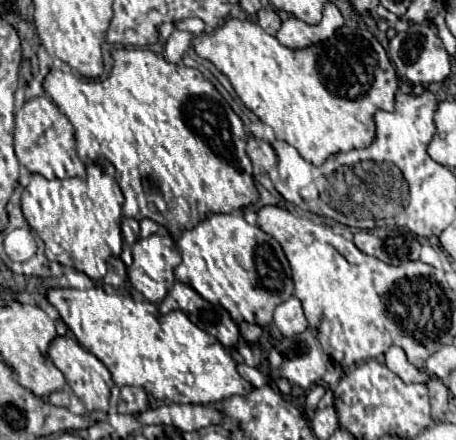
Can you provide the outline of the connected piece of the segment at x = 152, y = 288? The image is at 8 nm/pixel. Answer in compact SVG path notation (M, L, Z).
M152 234L148 238L142 238L142 240L136 240L136 244L132 246L132 265L128 268L128 278L133 288L136 288L138 292L144 294L144 298L148 302L162 302L166 298L166 294L170 292L170 288L174 286L174 268L176 280L188 284L190 286L190 278L188 278L188 268L186 264L182 262L178 250L176 250L176 244L170 236L158 236L158 234Z

